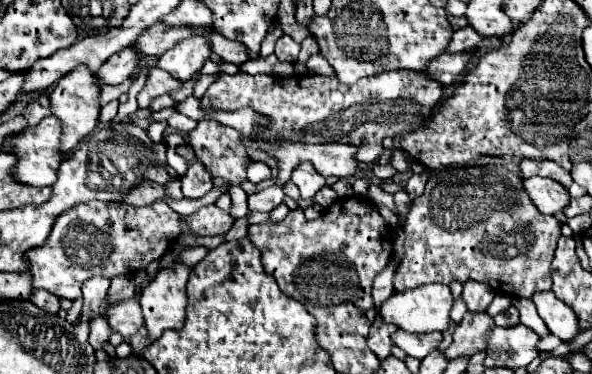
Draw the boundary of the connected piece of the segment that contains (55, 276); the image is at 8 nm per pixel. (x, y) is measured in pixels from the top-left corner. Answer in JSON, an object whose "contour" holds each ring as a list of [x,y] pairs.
{"contour":[[[88,201],[78,205],[76,209],[70,209],[56,219],[52,233],[42,247],[26,253],[34,289],[46,289],[60,299],[74,301],[82,297],[80,287],[90,277],[130,277],[132,273],[146,269],[148,263],[158,261],[168,251],[168,245],[172,245],[182,235],[182,225],[186,225],[194,235],[220,235],[232,227],[232,217],[222,213],[216,205],[202,207],[190,217],[178,215],[164,201],[156,201],[156,205],[148,207],[102,201]]]}

